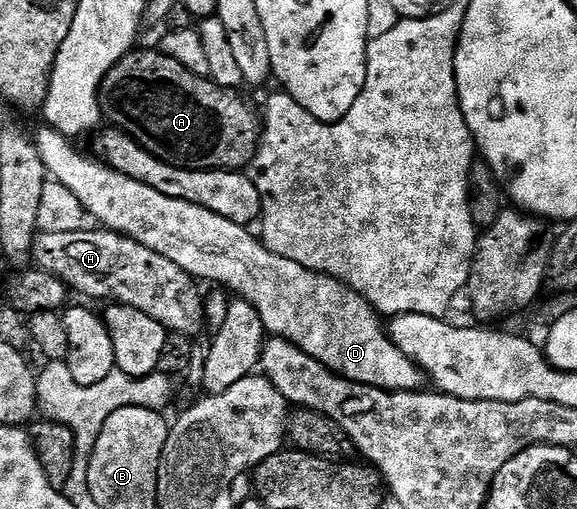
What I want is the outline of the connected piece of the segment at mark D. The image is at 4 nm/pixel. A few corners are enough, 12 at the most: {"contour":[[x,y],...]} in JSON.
{"contour":[[75,150],[45,170],[101,227],[258,312],[339,378],[419,390],[424,371],[345,282],[249,227]]}

